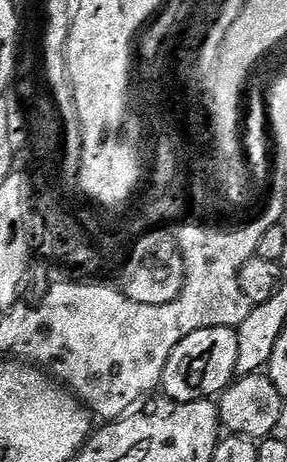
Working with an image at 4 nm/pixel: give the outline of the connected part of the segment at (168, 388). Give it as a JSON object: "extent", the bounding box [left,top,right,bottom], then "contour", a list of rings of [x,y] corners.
{"extent":[161,327,238,403],"contour":[[[209,327],[188,333],[168,357],[162,374],[161,390],[169,399],[191,403],[201,399],[213,400],[234,382],[236,357],[238,356],[238,333],[233,327]]]}

